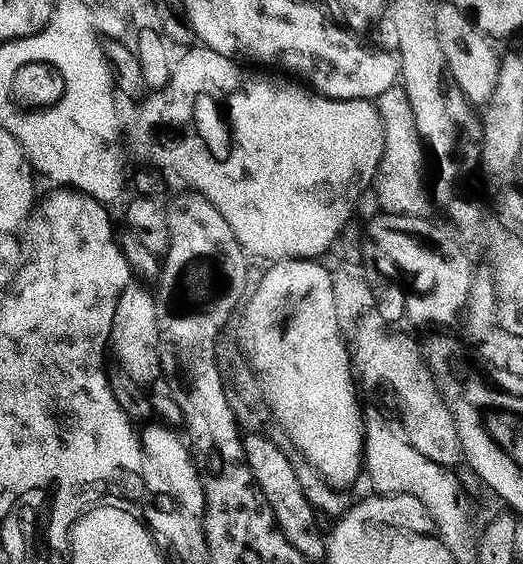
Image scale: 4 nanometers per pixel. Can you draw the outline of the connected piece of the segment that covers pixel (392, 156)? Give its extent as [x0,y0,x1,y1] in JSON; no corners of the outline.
[376,86,426,213]

